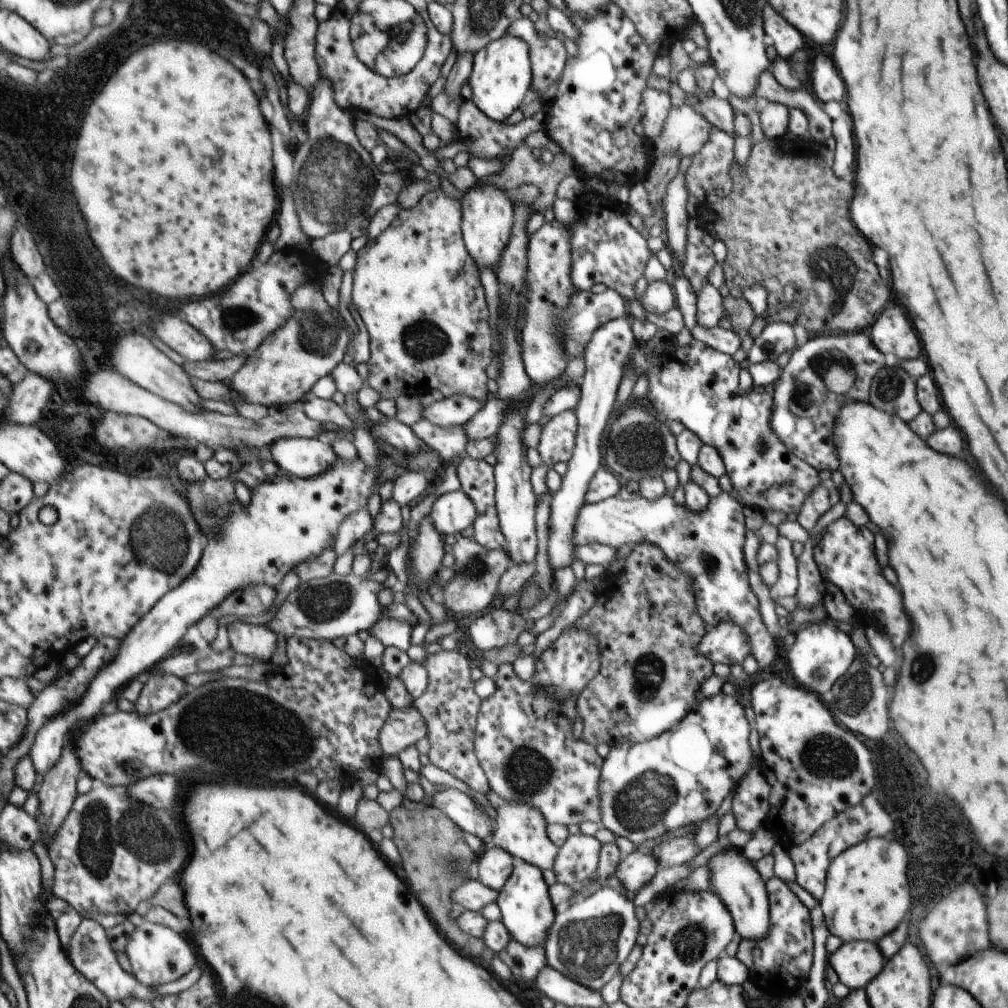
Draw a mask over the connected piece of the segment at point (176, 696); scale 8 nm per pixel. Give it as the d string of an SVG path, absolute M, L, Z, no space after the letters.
M157 676L145 684L145 690L137 702L141 716L161 712L171 704L179 702L187 690L187 682L177 676Z

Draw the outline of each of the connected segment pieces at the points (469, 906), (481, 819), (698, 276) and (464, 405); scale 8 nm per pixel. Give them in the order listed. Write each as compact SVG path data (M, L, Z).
M465 880L451 892L451 904L462 906L467 911L478 911L485 904L496 903L497 891L479 884L475 880Z
M444 787L441 792L431 796L430 806L437 808L453 824L459 824L459 828L464 832L480 840L490 839L493 835L491 818L485 814L484 810L477 808L469 796L459 790Z
M687 218L685 259L677 273L687 278L694 294L697 294L703 288L703 284L708 282L707 274L716 263L711 248L707 248L701 240L703 233L697 225L696 218Z
M452 395L437 400L429 406L421 406L421 420L427 420L431 426L451 427L464 425L483 404L469 396Z

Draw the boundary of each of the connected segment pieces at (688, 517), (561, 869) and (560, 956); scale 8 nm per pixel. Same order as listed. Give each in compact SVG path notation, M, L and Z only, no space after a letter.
M720 492L713 498L708 498L705 510L691 512L685 506L679 507L671 496L666 493L655 501L637 496L634 500L622 500L618 495L611 496L597 503L583 504L578 512L574 530L576 546L585 544L607 544L618 549L624 543L651 543L663 552L663 556L682 570L685 576L691 578L691 592L694 593L695 608L702 618L705 627L713 628L723 621L732 620L743 629L750 638L750 654L755 659L758 668L769 666L776 653L772 636L767 636L763 622L759 620L757 598L751 592L747 574L741 574L741 504L729 498L725 492Z
M585 834L569 835L558 846L558 854L552 868L555 881L572 886L592 879L597 867L601 844Z
M607 883L601 884L591 896L555 910L554 925L542 946L546 964L565 978L599 991L617 974L619 964L635 946L637 930L639 922L633 914L633 904L623 894L607 888Z

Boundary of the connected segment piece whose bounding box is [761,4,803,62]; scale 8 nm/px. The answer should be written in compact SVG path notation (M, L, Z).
M769 4L762 9L761 20L773 53L779 54L787 62L787 58L803 46L803 36L774 12Z

